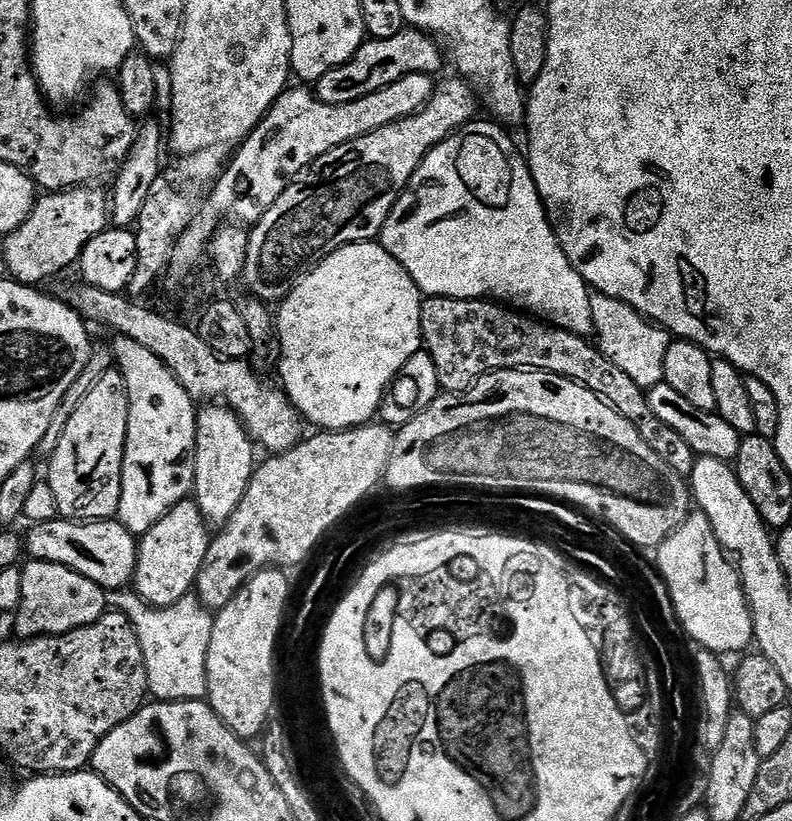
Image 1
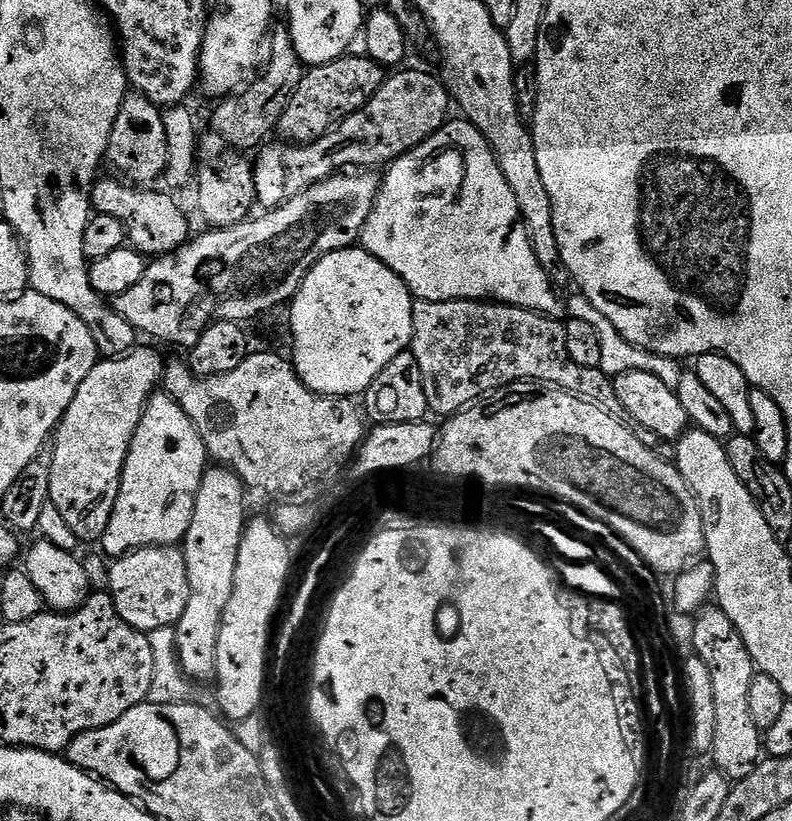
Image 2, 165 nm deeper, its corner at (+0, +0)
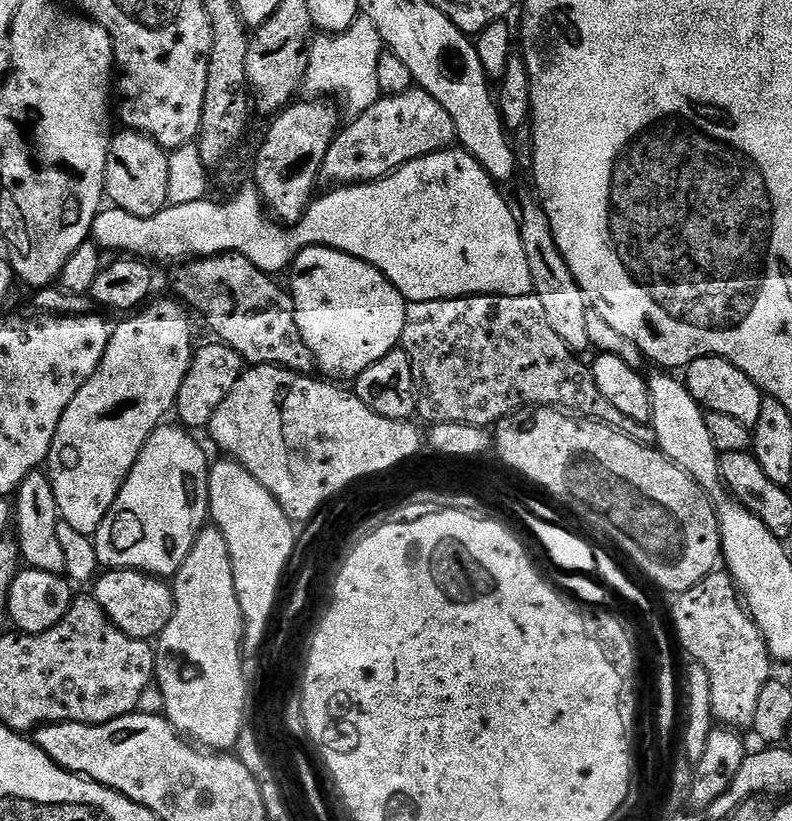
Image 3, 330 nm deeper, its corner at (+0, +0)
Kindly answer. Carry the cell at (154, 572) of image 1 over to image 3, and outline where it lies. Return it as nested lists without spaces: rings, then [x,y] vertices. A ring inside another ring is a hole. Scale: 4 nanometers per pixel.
[[[129,568],[105,571],[95,581],[94,595],[98,606],[102,606],[110,622],[118,626],[122,634],[130,634],[130,638],[155,641],[162,634],[162,630],[166,630],[174,614],[174,598],[169,581],[152,576],[149,572],[135,572]]]

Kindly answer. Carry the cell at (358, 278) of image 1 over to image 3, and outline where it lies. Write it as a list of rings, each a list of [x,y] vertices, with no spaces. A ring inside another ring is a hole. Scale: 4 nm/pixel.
[[[304,246],[292,261],[291,272],[290,291],[296,307],[298,330],[302,330],[302,338],[310,350],[315,367],[321,368],[325,372],[321,372],[325,377],[355,378],[362,370],[378,362],[378,358],[386,358],[386,354],[397,351],[402,330],[406,326],[408,304],[404,295],[377,268],[333,248]]]

